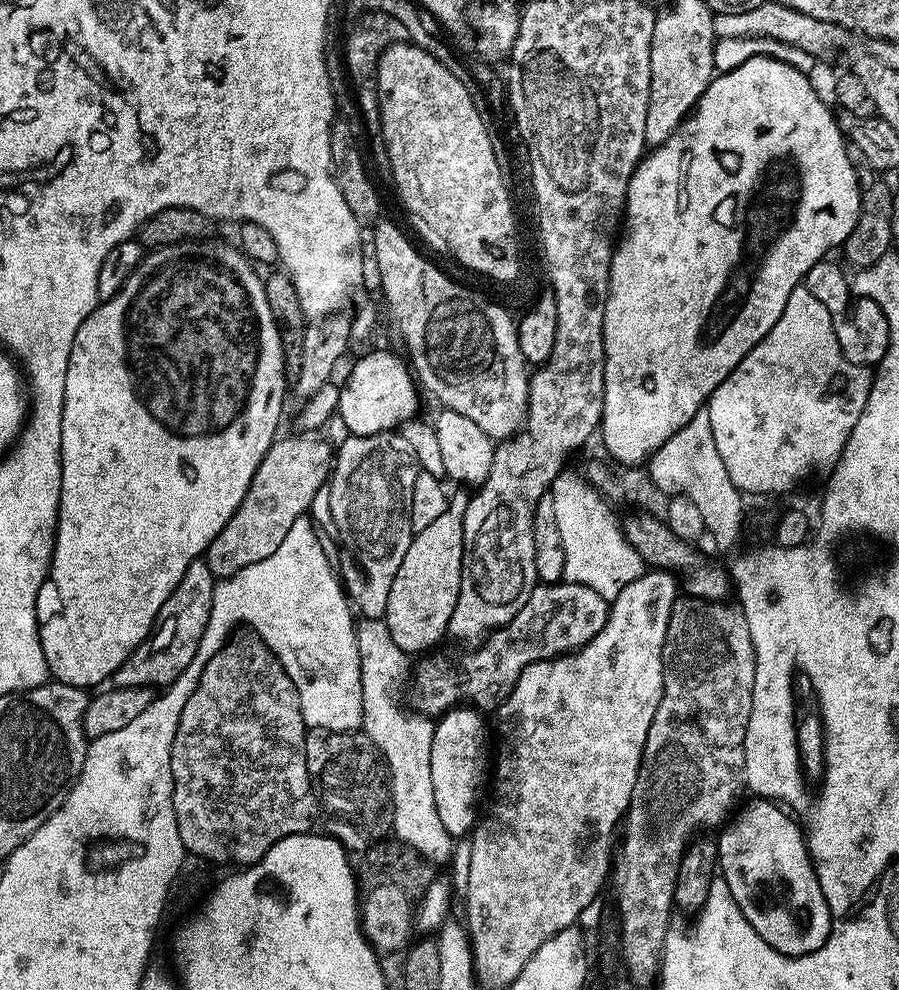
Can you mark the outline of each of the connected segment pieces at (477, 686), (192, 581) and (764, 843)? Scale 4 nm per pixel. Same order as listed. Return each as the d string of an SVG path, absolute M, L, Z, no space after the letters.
M561 582L559 584L537 583L536 588L534 589L534 591L532 591L532 593L530 594L530 598L526 602L526 606L522 606L522 610L518 610L518 614L514 614L514 618L512 619L512 621L510 621L508 624L504 624L500 628L497 628L496 631L493 632L492 635L489 636L488 639L485 640L483 644L481 644L479 646L476 646L476 647L473 647L471 650L465 651L465 652L468 652L468 653L466 653L465 656L462 657L461 660L458 661L457 664L453 666L453 668L452 668L452 664L451 664L450 661L443 660L443 658L440 657L440 656L434 656L436 654L432 654L432 655L429 655L427 658L424 658L424 659L428 659L429 658L429 660L424 660L420 664L420 705L418 705L419 711L421 713L423 713L423 715L425 715L425 716L427 716L429 718L439 718L439 717L443 716L444 713L450 711L451 708L455 708L457 706L464 705L464 706L471 706L471 707L479 710L481 713L484 713L484 714L495 713L498 709L500 709L500 707L502 707L504 705L504 703L506 702L506 698L514 690L514 686L518 682L518 678L522 674L522 670L526 670L526 666L530 666L534 662L542 662L543 660L553 660L555 656L566 656L570 652L579 652L579 650L580 650L580 648L582 646L586 646L586 642L590 642L590 638L594 638L594 634L598 634L602 630L602 626L606 626L606 622L608 621L608 610L609 610L609 607L610 607L609 601L604 600L602 598L602 594L598 594L598 590L590 590L590 586L582 586L581 584L569 584L567 582Z
M204 558L190 562L190 566L186 566L186 574L182 574L180 581L173 587L170 598L166 598L161 608L156 609L156 620L150 626L148 637L141 640L140 644L133 648L132 653L124 657L122 663L116 665L115 672L110 676L111 683L117 688L153 690L163 690L169 684L173 684L178 674L182 674L182 670L190 666L190 658L194 658L194 650L198 650L198 642L202 642L202 630L206 630L206 622L210 622L210 606L217 583L217 577L212 575L210 566Z
M764 798L750 803L736 822L727 823L717 837L717 863L722 879L730 887L731 897L755 933L783 956L800 957L824 945L832 932L832 915L822 894L816 869L808 852L805 833L777 803Z

